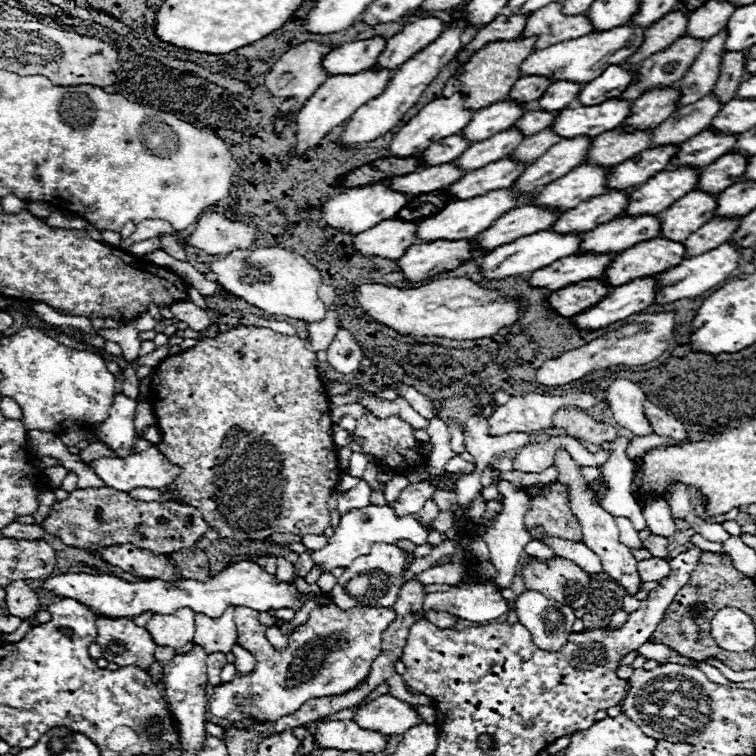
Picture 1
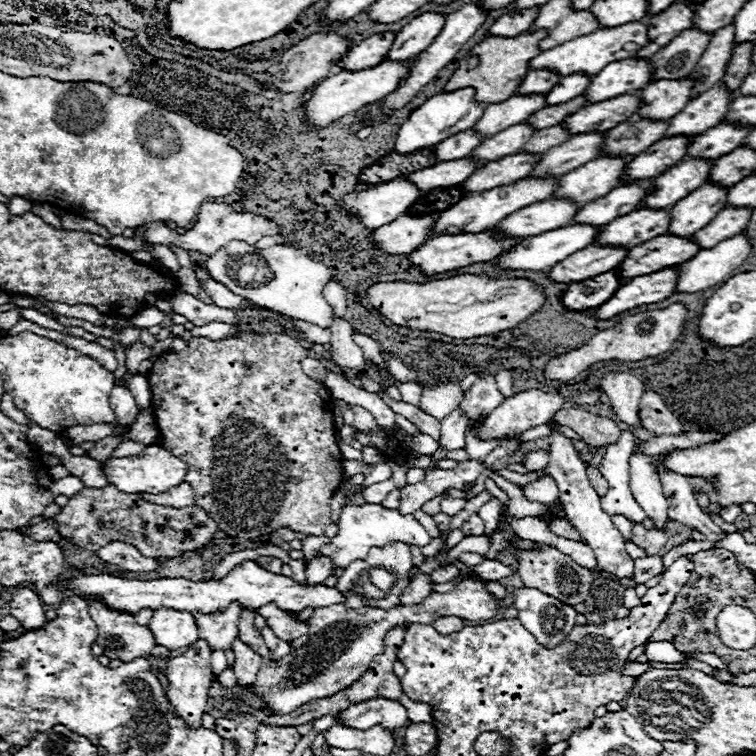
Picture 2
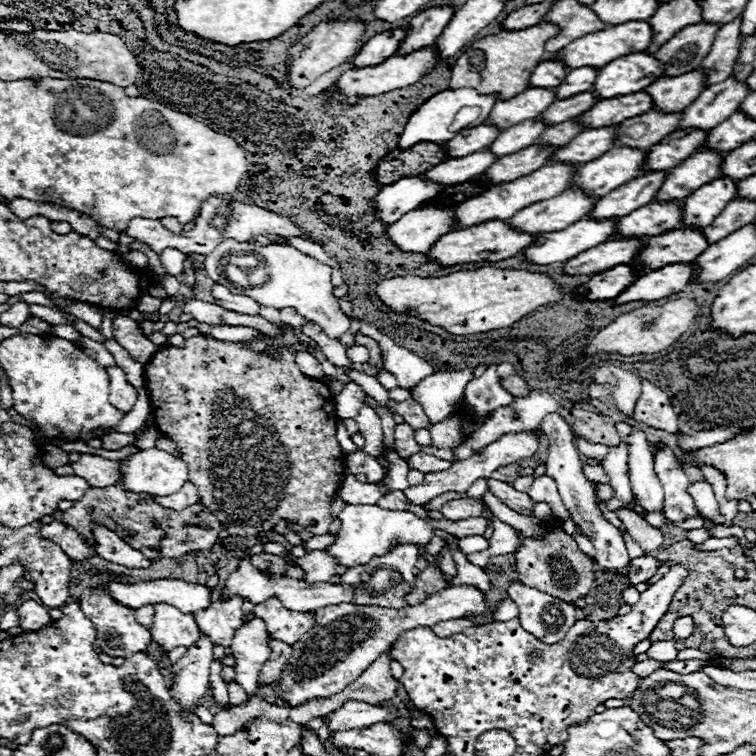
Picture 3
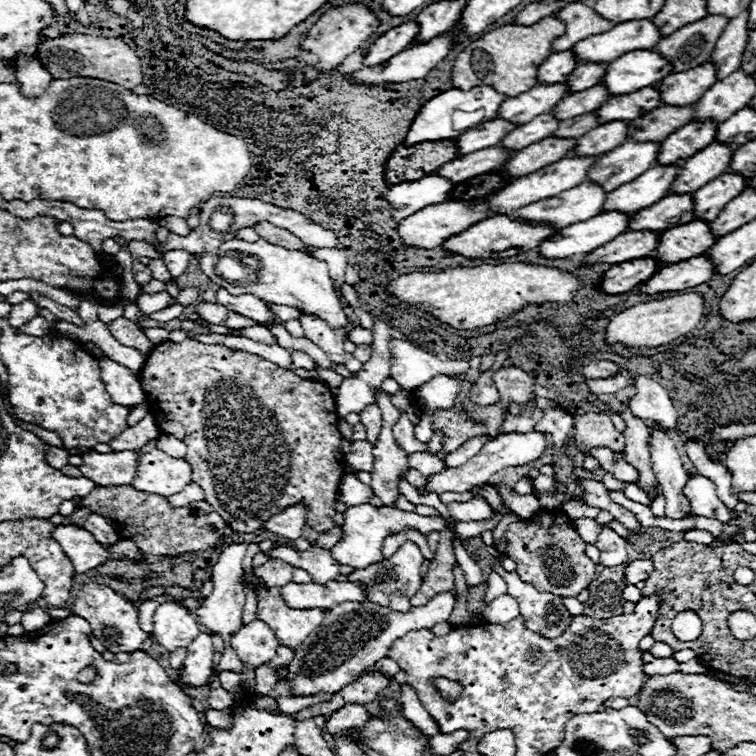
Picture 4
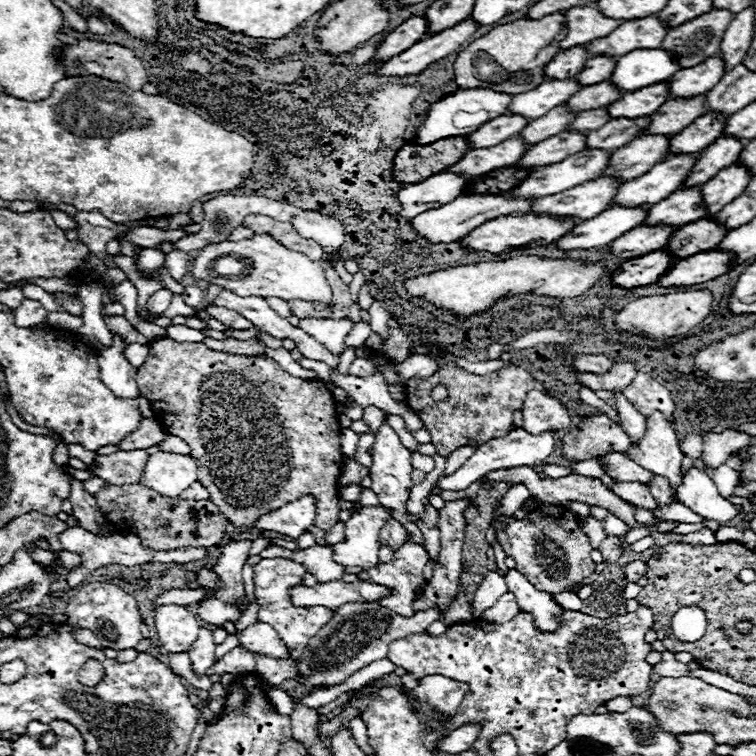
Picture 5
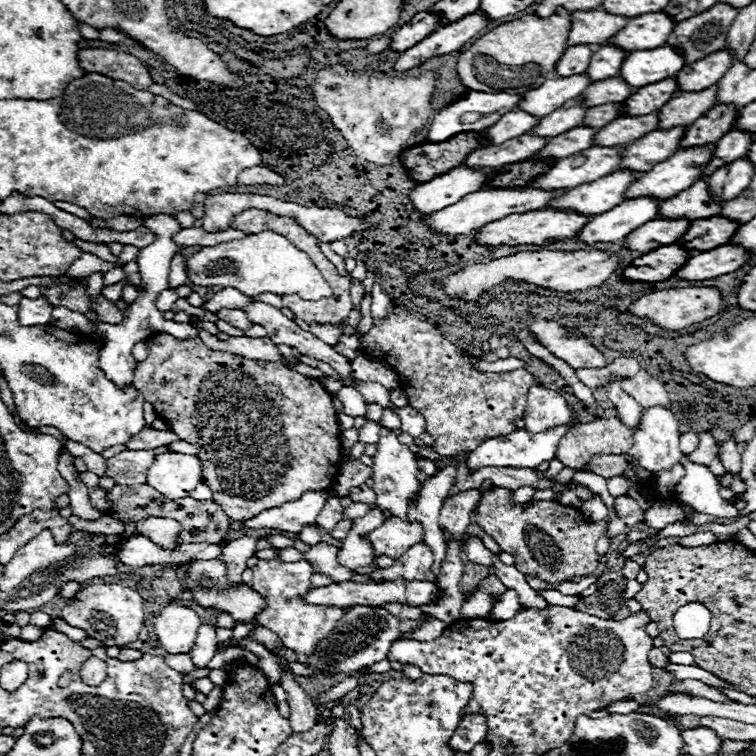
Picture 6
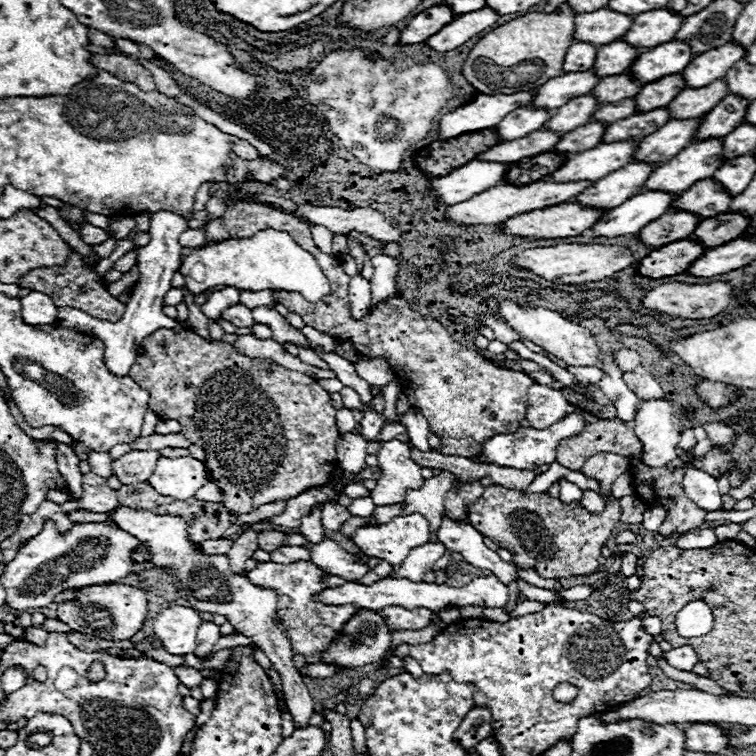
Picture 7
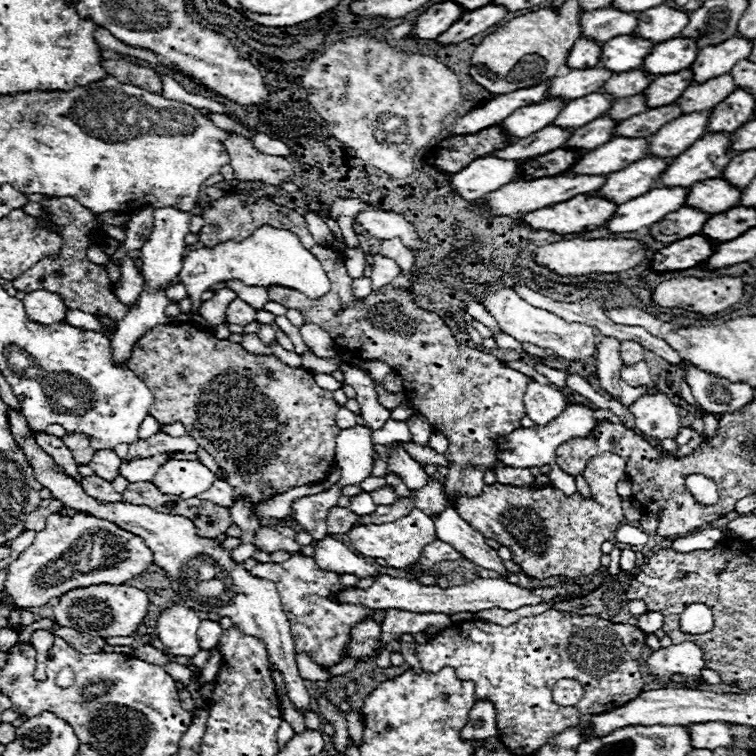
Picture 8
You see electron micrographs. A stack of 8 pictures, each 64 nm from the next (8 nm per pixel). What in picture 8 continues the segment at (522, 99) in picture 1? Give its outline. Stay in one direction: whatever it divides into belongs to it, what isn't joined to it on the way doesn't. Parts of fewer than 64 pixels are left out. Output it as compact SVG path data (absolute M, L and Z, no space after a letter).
M578 38L578 42L572 46L566 66L572 70L584 70L584 68L594 68L600 62L600 50L596 42L590 42L588 38Z

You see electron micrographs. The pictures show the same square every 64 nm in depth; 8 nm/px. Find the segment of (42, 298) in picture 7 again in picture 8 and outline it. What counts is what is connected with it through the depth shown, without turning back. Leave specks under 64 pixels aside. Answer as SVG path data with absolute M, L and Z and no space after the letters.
M36 290L36 292L28 292L22 302L24 302L26 316L30 316L32 322L54 324L54 322L64 320L66 306L58 294L52 294L46 290Z

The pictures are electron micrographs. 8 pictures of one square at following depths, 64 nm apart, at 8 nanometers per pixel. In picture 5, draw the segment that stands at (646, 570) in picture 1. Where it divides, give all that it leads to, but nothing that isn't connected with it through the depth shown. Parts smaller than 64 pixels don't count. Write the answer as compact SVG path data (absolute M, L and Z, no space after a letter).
M640 560L630 562L630 564L626 566L624 574L626 574L626 580L628 580L628 582L638 582L638 580L646 574L646 562L640 562Z

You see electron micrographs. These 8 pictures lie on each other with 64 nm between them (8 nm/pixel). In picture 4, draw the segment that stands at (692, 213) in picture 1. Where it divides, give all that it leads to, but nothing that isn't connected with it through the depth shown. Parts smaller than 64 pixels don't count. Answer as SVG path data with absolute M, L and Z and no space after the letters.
M720 174L714 178L714 182L708 182L702 186L702 190L696 190L692 196L694 200L694 220L702 220L710 224L722 208L734 200L744 190L744 178L738 178L738 174Z

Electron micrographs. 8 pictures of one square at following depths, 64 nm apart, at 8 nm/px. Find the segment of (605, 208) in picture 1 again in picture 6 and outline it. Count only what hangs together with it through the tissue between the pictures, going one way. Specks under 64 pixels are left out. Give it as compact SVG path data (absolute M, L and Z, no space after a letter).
M698 146L698 150L678 150L674 158L654 166L650 174L642 174L636 182L632 182L624 194L624 198L640 198L650 196L656 200L666 200L676 196L678 192L690 188L706 162L714 154L714 146Z

